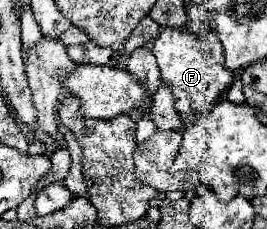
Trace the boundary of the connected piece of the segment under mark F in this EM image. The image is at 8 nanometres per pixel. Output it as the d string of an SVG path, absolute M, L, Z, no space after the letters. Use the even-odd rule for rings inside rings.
M164 27L154 45L152 51L156 55L162 81L172 89L174 95L174 107L178 113L188 115L194 111L210 111L218 101L220 93L232 85L232 71L224 67L222 59L222 47L218 39L202 39L192 33L186 33L184 29Z

